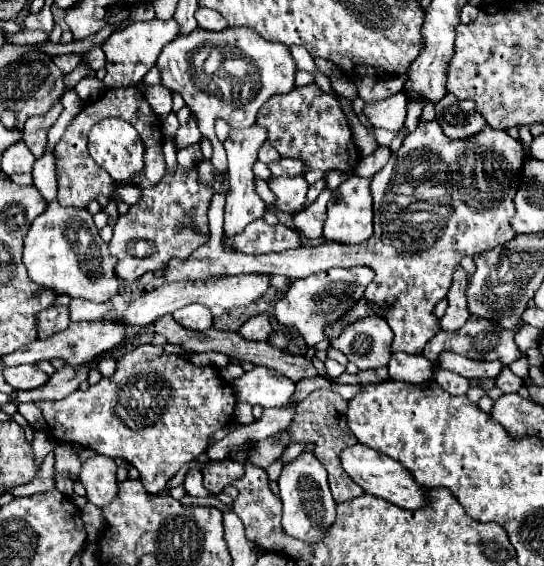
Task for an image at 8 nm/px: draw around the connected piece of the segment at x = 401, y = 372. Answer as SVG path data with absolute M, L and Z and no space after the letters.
M393 353L387 369L389 369L389 379L393 379L393 381L425 383L425 381L433 379L437 365L427 361L423 355Z

